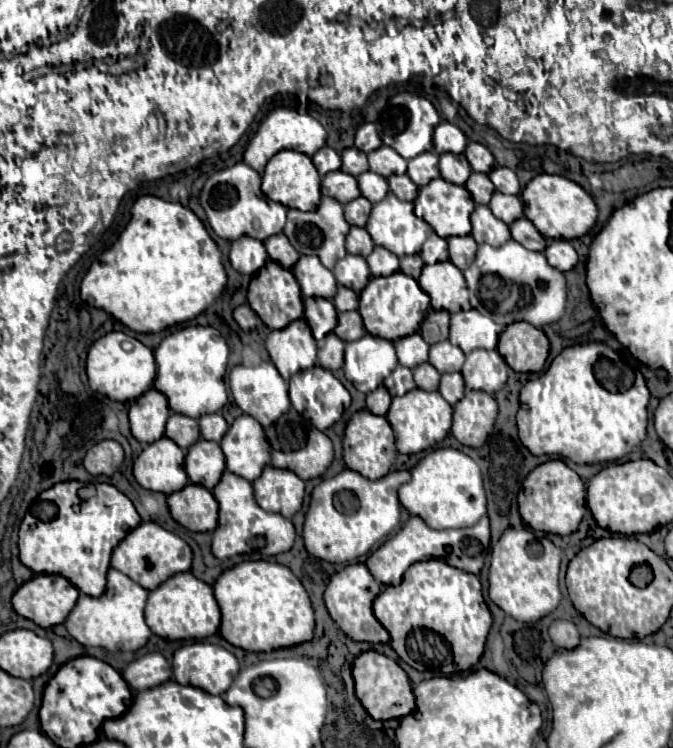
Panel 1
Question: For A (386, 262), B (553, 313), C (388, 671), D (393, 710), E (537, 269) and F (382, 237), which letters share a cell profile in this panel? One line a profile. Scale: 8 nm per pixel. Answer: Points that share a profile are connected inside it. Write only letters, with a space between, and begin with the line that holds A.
A
B E
C D
F

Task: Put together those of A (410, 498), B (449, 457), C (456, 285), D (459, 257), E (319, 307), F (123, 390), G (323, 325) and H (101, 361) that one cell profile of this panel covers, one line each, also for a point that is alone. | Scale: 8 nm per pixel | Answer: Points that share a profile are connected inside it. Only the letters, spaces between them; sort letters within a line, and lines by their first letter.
A B
C
D
E G
F H

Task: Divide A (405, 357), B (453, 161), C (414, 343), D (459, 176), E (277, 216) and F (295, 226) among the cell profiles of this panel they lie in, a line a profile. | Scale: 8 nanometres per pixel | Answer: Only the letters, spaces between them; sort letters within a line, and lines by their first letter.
A C
B D
E
F

